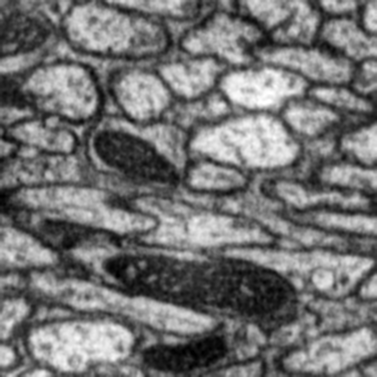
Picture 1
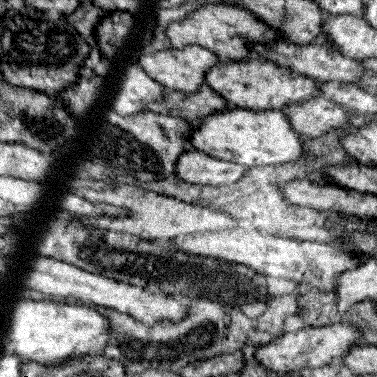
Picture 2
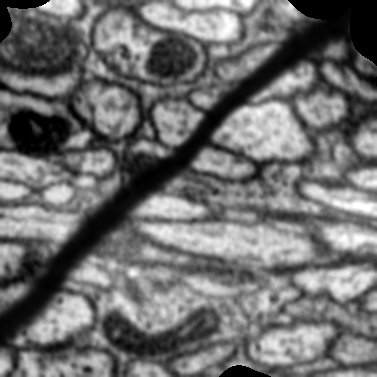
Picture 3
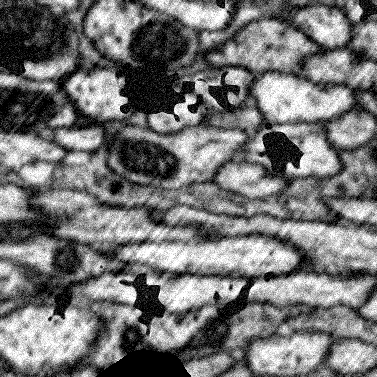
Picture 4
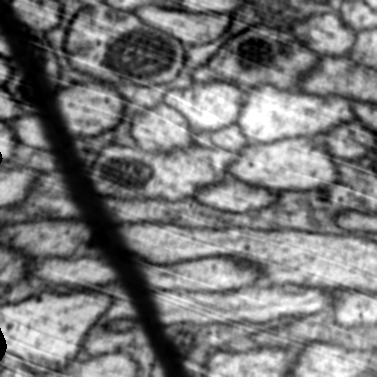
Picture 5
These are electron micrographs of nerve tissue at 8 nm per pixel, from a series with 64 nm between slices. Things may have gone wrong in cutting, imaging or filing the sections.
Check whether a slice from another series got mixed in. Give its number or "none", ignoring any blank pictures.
none

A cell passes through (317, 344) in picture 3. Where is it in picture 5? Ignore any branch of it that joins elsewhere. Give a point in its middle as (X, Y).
(255, 369)

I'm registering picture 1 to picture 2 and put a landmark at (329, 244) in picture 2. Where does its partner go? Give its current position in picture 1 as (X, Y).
(338, 249)

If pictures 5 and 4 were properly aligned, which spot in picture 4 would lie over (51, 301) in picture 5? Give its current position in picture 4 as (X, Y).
(35, 310)

